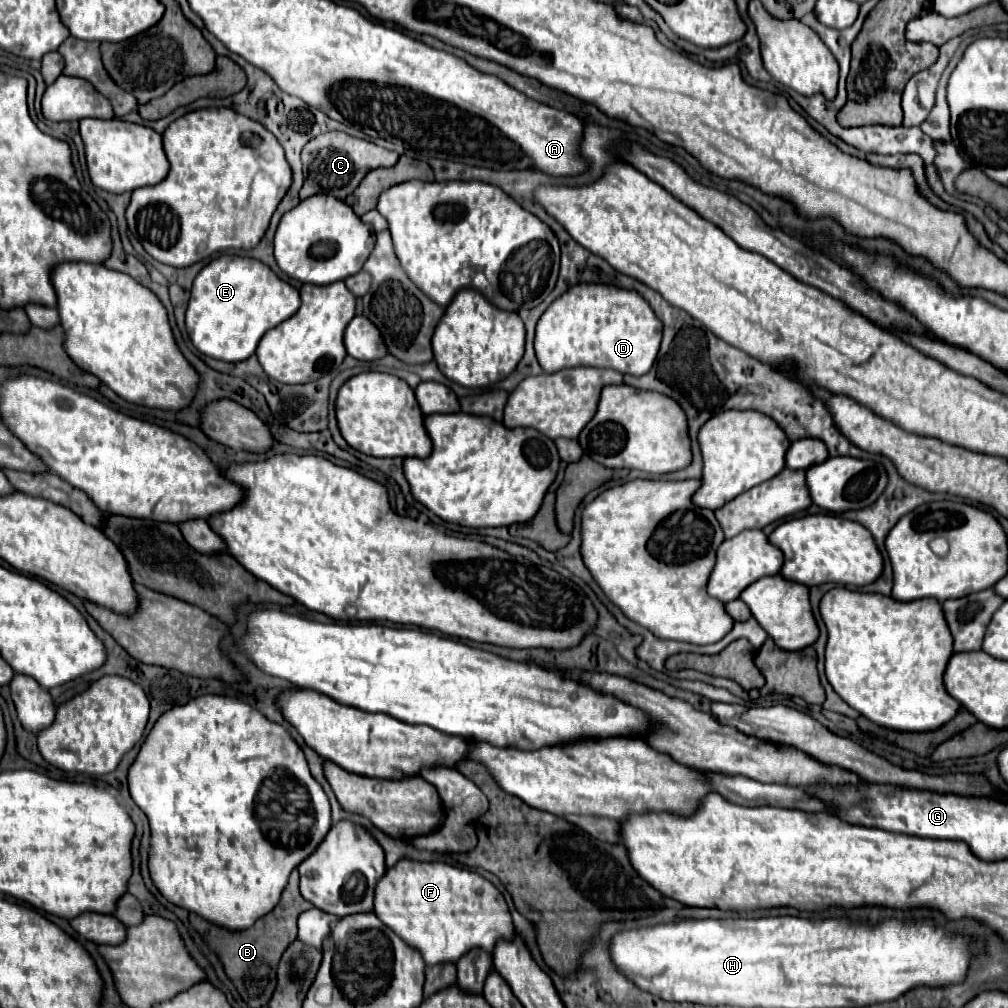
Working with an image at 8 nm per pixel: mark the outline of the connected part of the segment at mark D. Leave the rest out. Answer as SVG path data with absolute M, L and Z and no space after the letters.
M578 283L544 311L536 325L534 349L546 373L566 367L604 367L644 375L658 355L660 339L662 321L640 293L606 283Z

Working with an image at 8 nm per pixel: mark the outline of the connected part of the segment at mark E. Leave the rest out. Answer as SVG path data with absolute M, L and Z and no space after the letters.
M222 255L210 261L194 279L186 309L188 335L208 357L236 363L248 359L266 331L292 317L300 307L300 293L282 281L268 265L252 257Z

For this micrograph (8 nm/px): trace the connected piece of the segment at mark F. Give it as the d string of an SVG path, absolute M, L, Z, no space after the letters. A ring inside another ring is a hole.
M404 857L394 867L386 869L384 877L376 883L374 911L382 923L386 923L396 935L400 935L408 945L416 947L422 953L426 965L446 961L456 963L464 953L468 953L474 947L482 947L488 953L492 953L496 941L500 937L508 939L514 931L508 905L502 893L488 879L467 868L443 861L412 861Z

